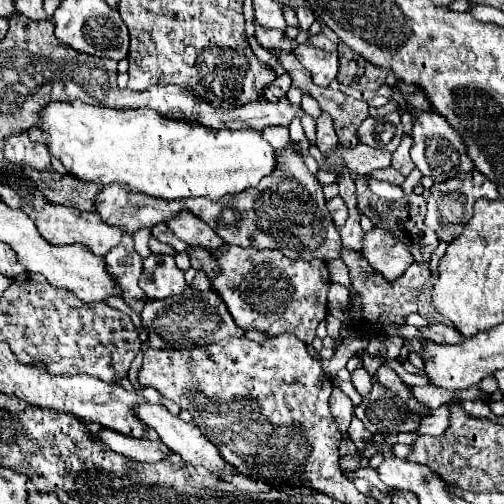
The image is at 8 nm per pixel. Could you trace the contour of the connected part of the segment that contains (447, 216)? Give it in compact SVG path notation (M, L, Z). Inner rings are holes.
M467 172L467 174L459 174L447 182L439 182L433 184L429 190L429 200L427 200L427 216L425 216L425 224L427 228L431 228L439 240L443 242L451 242L453 238L459 236L459 232L463 232L465 224L471 220L473 216L473 204L479 198L487 198L487 200L497 200L499 192L495 188L495 184L491 184L481 172Z

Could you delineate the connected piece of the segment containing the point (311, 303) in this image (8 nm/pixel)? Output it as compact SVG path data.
M227 246L215 258L221 264L221 274L211 282L227 304L233 320L245 330L263 330L271 336L291 332L305 344L315 338L315 328L327 316L329 270L321 260L291 260L275 250Z

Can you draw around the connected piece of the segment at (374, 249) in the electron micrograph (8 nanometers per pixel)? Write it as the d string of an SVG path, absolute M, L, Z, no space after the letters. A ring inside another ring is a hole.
M373 228L365 234L363 256L387 280L399 278L409 268L409 264L415 262L411 252L407 252L407 246L391 232L381 228Z

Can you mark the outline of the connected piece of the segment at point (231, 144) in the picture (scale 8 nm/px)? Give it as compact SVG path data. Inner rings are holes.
M81 100L75 102L49 102L39 110L39 122L29 128L31 142L47 144L51 156L63 162L71 176L83 182L97 184L127 184L133 192L147 196L179 200L207 196L219 200L227 194L239 194L259 184L259 180L273 172L275 154L273 148L255 130L211 130L201 124L187 124L181 120L167 120L151 108L139 110L115 110L107 106L91 106Z

